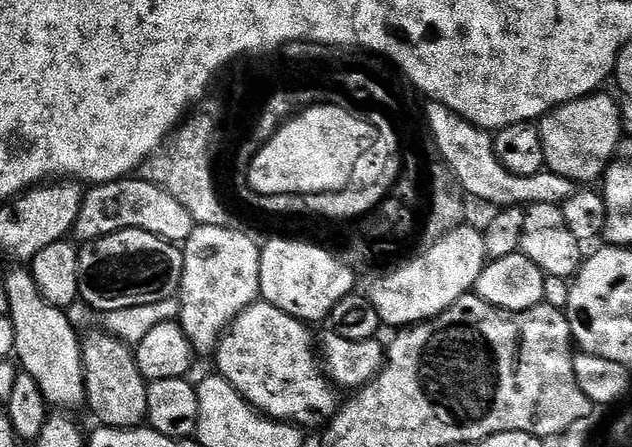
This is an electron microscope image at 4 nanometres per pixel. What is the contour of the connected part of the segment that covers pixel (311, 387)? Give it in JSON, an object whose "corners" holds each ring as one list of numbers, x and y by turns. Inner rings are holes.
{"corners":[[264,301,252,303,226,327,221,342,217,344,216,374,223,376,254,409,263,415,268,415,270,419,282,423,306,425,305,423,315,422,317,415,332,416,339,407,336,395,338,392,331,386,330,380,319,366,318,352,317,355,313,352,313,335,308,330,312,331,302,320,275,309,275,305]]}

